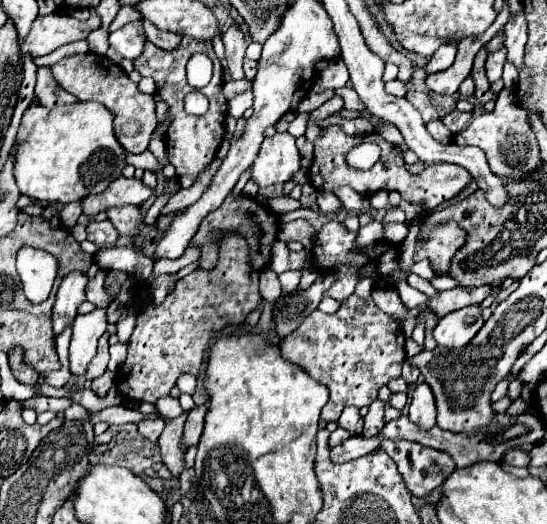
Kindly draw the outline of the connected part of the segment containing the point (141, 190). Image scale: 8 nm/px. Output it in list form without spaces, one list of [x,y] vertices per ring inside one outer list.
[[[118,177],[114,183],[110,183],[110,187],[106,187],[106,191],[102,191],[98,195],[88,195],[82,201],[82,207],[88,217],[94,217],[96,213],[106,211],[116,205],[126,205],[126,203],[142,205],[146,199],[152,197],[152,193],[154,191],[150,187],[146,187],[142,183],[142,179]]]

